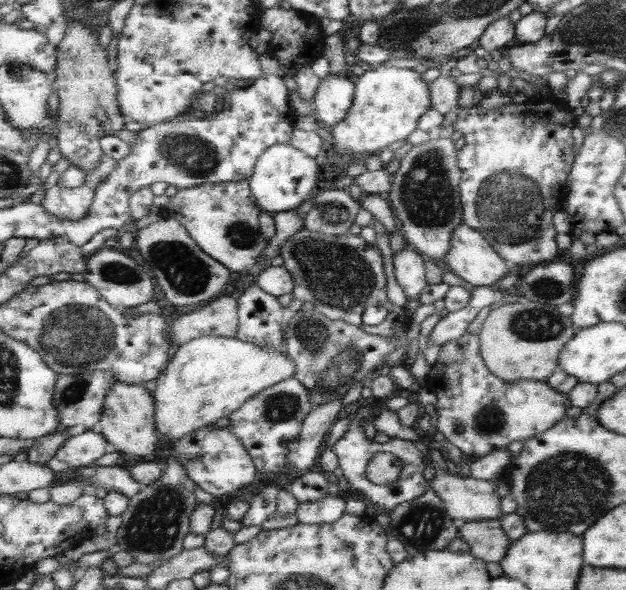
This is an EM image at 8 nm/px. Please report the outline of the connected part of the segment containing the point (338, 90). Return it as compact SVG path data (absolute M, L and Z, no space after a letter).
M346 74L321 79L314 102L320 122L331 127L342 124L353 105L355 83Z

